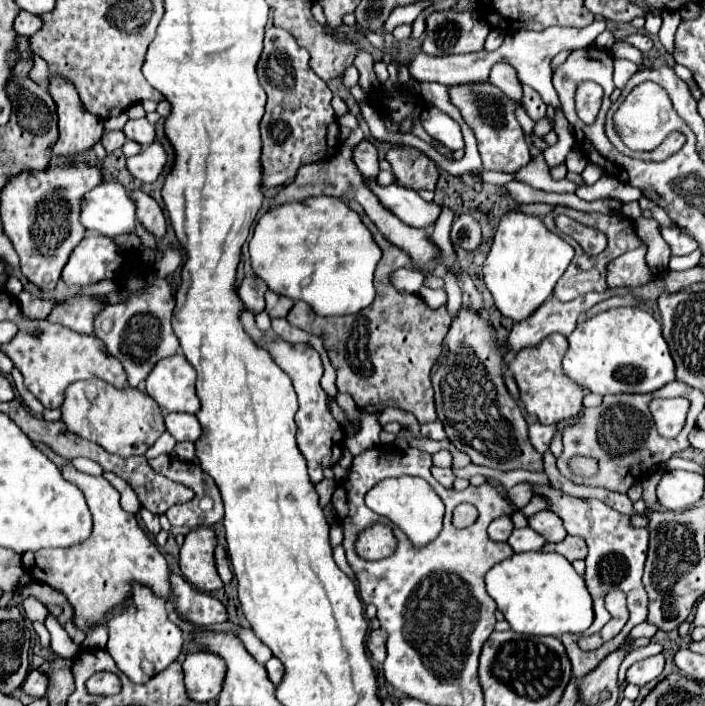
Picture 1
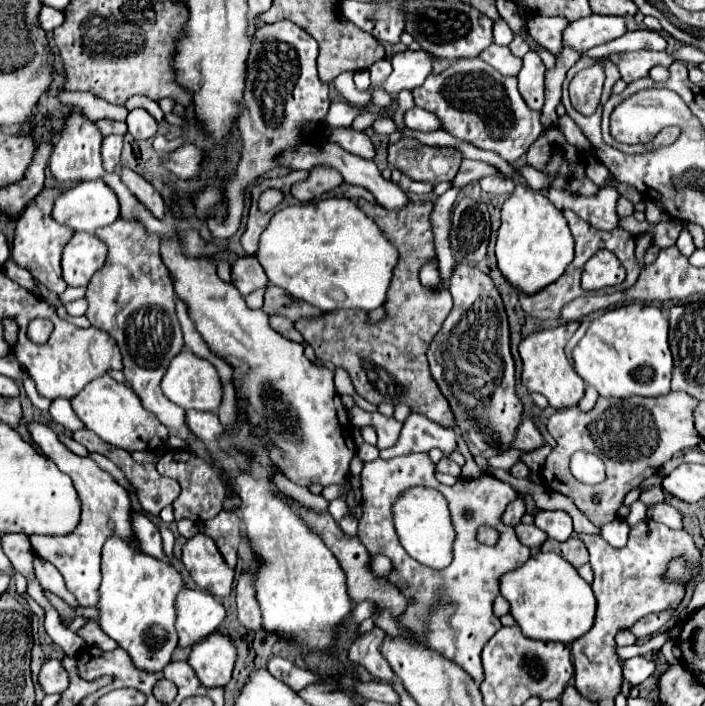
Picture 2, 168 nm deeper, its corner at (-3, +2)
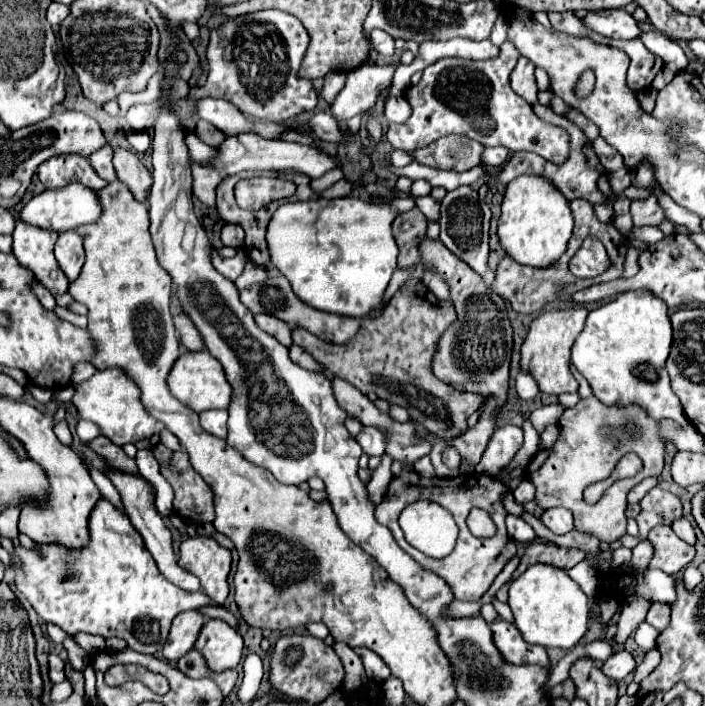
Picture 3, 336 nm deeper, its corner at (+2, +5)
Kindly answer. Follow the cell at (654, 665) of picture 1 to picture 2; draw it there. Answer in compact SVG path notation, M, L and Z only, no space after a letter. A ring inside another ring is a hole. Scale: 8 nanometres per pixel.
M644 656L638 658L630 658L624 662L624 678L632 684L638 686L642 684L646 678L650 678L656 672L656 662L648 660Z

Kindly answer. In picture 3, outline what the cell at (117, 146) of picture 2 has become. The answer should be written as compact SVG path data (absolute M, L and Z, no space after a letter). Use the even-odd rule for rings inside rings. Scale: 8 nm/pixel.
M105 145L105 149L99 149L97 153L93 153L93 157L89 157L89 163L95 169L95 173L101 179L105 179L107 183L117 179L115 177L115 167L113 167L111 159L113 159L113 147L111 145Z

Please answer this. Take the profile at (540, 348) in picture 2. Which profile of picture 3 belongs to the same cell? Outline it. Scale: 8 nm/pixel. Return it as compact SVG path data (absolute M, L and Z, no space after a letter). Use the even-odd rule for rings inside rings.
M571 307L571 309L553 309L545 311L539 315L529 329L529 335L521 347L521 369L531 371L533 377L539 383L539 389L545 393L561 395L561 393L577 393L579 383L573 377L569 369L569 355L571 355L571 345L581 333L585 319L587 319L587 309L585 307Z

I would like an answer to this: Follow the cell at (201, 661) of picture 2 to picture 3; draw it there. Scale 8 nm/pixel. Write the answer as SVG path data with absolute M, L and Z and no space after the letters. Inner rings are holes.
M209 619L199 633L195 649L203 653L213 671L225 671L239 665L243 639L223 619Z

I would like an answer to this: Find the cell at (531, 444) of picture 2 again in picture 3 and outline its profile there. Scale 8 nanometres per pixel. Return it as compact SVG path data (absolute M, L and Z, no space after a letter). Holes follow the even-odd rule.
M503 425L499 427L493 437L489 439L489 445L479 461L479 465L475 467L477 473L483 473L489 477L495 477L501 469L505 469L511 459L515 457L515 453L521 449L523 445L523 429L517 425Z

